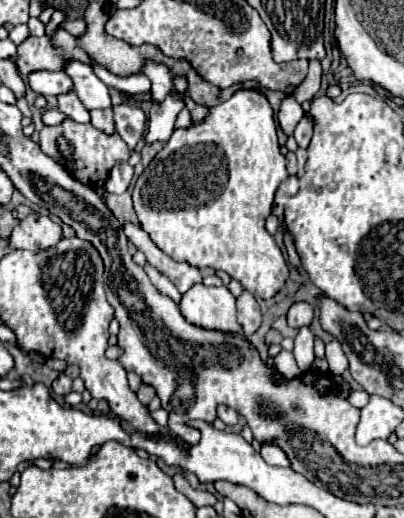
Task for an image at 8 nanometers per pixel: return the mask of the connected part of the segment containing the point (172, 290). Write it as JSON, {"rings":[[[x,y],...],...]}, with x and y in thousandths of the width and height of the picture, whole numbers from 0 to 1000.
{"rings":[[[356,512],[356,523],[361,523],[361,531],[371,535],[371,542],[386,550],[386,558],[391,558],[396,566],[416,569],[416,573],[431,577],[436,585],[446,581],[446,562],[431,554],[431,546],[426,546],[416,535],[406,535],[401,527],[391,527],[376,512]]]}

